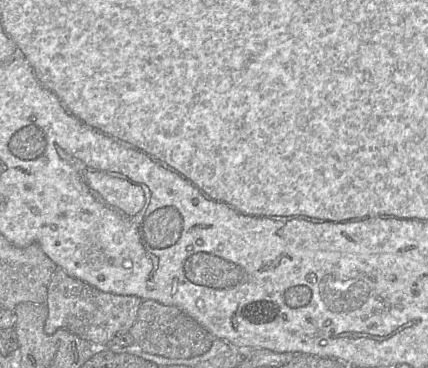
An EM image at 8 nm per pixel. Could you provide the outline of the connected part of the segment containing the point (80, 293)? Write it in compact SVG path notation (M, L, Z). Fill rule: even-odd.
M56 269L48 286L46 306L48 309L44 332L52 335L59 329L65 329L72 334L88 341L94 347L106 347L111 340L124 333L129 333L133 326L142 300L136 296L123 296L100 291L95 287L66 274L62 269Z

